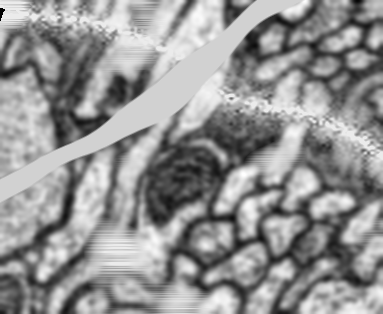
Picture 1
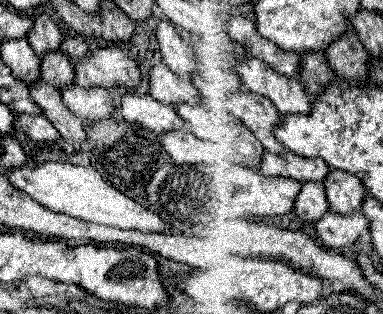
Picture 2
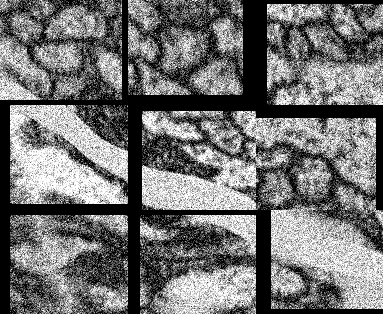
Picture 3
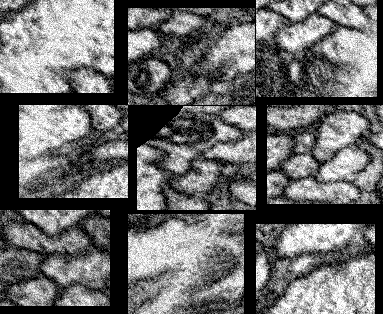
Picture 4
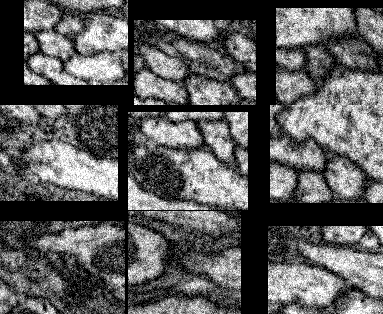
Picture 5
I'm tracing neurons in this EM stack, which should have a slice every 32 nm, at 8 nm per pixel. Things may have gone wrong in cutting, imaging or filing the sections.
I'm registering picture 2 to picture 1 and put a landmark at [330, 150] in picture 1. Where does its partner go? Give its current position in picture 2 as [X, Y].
[136, 58]

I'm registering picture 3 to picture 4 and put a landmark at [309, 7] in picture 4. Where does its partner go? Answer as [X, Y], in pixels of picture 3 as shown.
[196, 115]

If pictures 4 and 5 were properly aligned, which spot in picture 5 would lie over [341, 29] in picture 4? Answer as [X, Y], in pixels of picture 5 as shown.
[203, 149]

